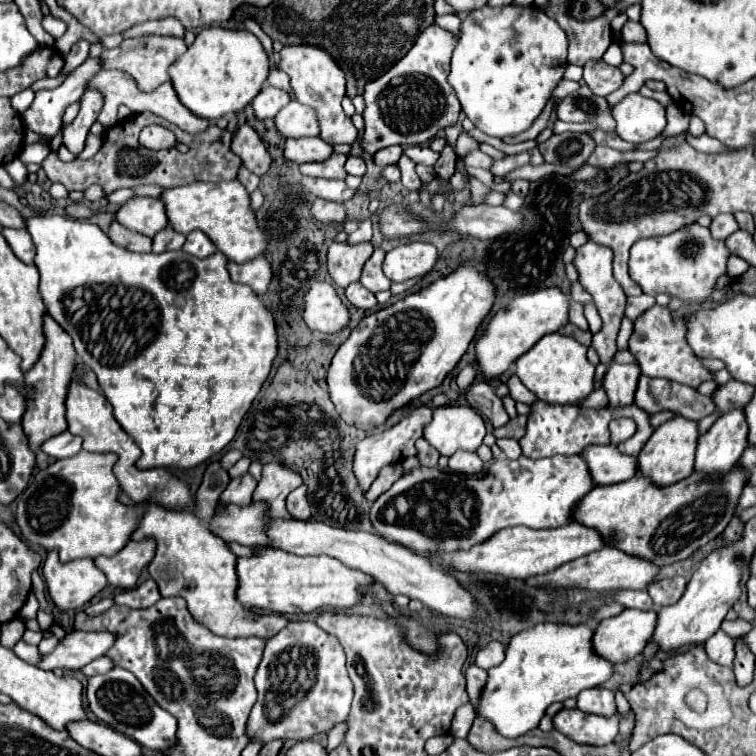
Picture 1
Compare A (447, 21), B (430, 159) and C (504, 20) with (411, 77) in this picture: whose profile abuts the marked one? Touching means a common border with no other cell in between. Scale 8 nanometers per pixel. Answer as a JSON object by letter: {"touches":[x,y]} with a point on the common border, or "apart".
{"A":{"touches":[445,29]},"B":{"touches":[414,144]},"C":{"touches":[449,73]}}

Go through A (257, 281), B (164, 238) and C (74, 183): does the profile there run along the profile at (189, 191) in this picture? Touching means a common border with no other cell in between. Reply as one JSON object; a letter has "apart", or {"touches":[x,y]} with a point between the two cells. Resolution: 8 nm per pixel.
{"A":{"touches":[246,260]},"B":{"touches":[176,230]},"C":{"touches":[199,181]}}

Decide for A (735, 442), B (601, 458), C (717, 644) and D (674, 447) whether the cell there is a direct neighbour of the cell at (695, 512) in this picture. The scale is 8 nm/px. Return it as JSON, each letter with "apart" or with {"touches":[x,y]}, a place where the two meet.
{"A":{"touches":[720,474]},"B":{"touches":[618,482]},"C":"apart","D":{"touches":[666,484]}}

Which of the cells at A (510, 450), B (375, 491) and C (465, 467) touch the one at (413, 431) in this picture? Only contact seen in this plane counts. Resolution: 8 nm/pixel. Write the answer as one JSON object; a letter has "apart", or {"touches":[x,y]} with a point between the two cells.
{"A":"apart","B":{"touches":[379,471]},"C":"apart"}

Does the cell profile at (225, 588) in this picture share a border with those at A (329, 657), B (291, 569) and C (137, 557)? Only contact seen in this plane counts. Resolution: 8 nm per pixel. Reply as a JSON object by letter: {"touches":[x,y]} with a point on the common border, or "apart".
{"A":{"touches":[280,630]},"B":{"touches":[237,587]},"C":{"touches":[152,541]}}

